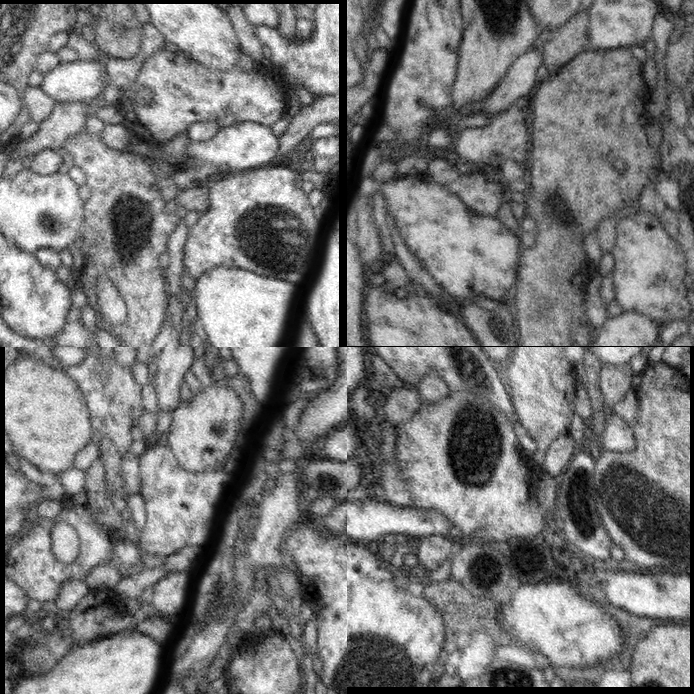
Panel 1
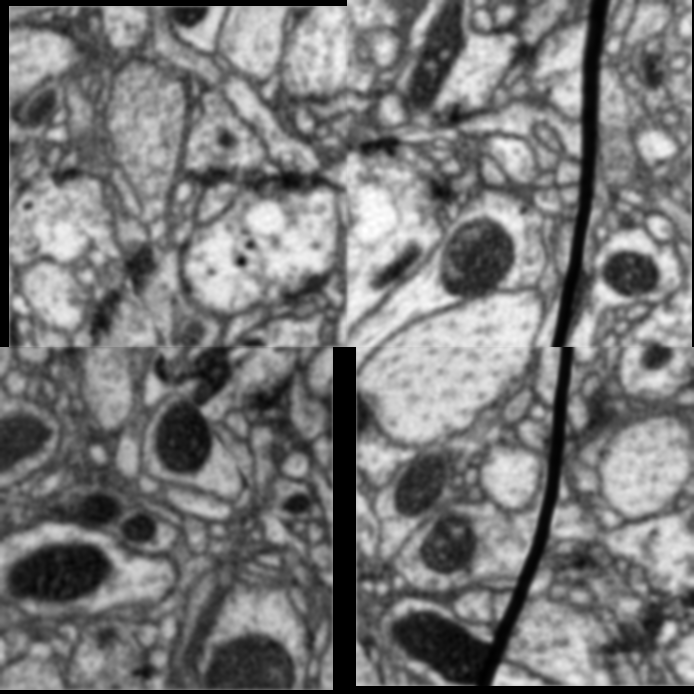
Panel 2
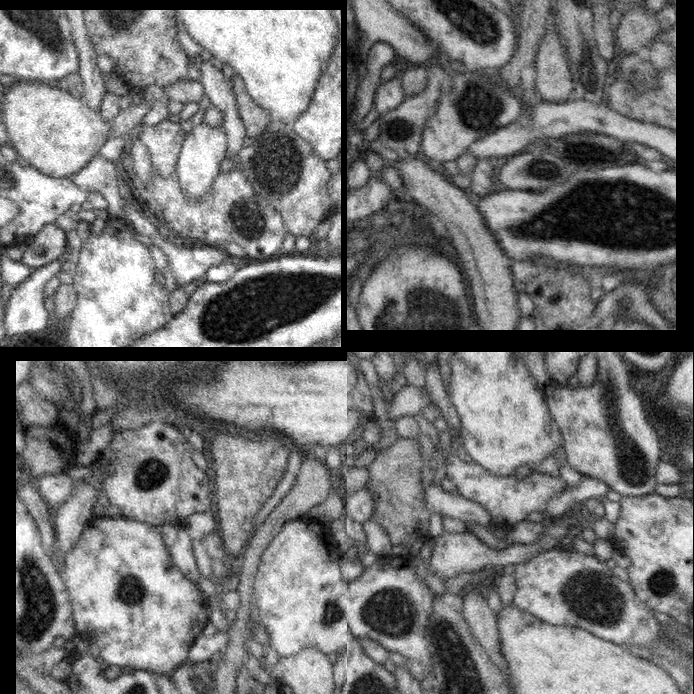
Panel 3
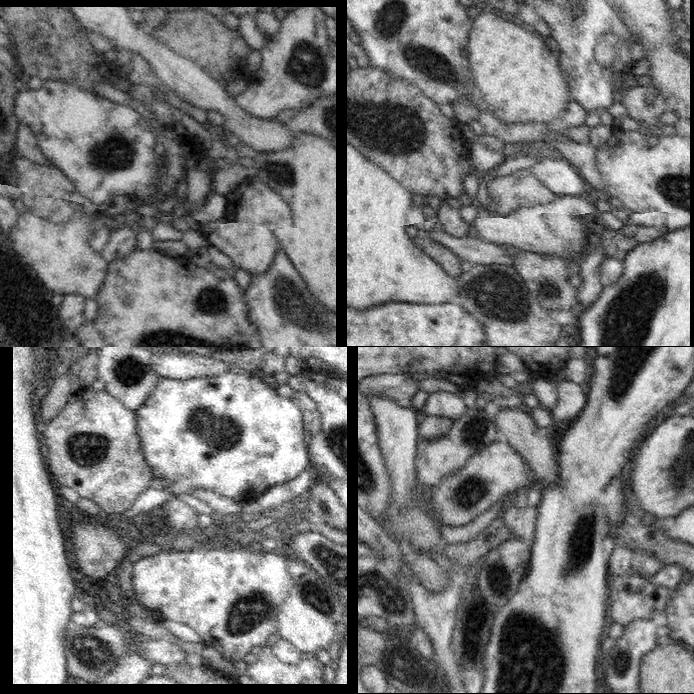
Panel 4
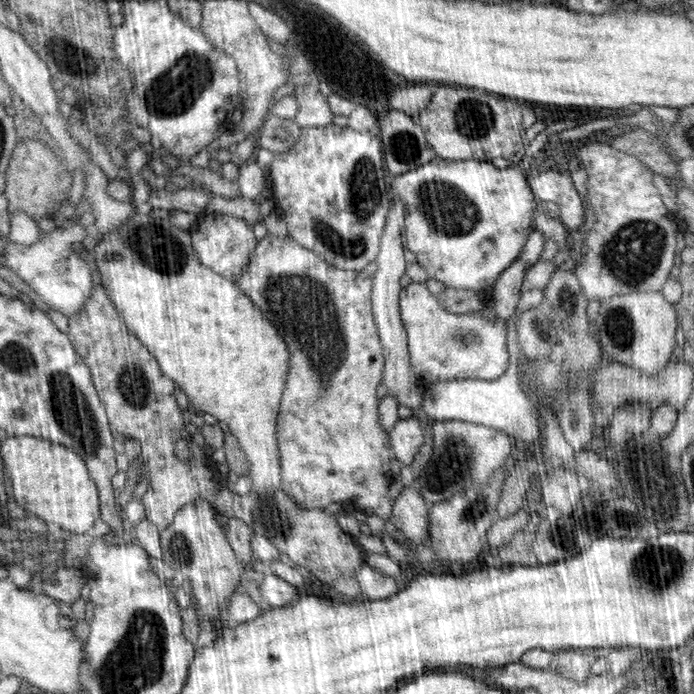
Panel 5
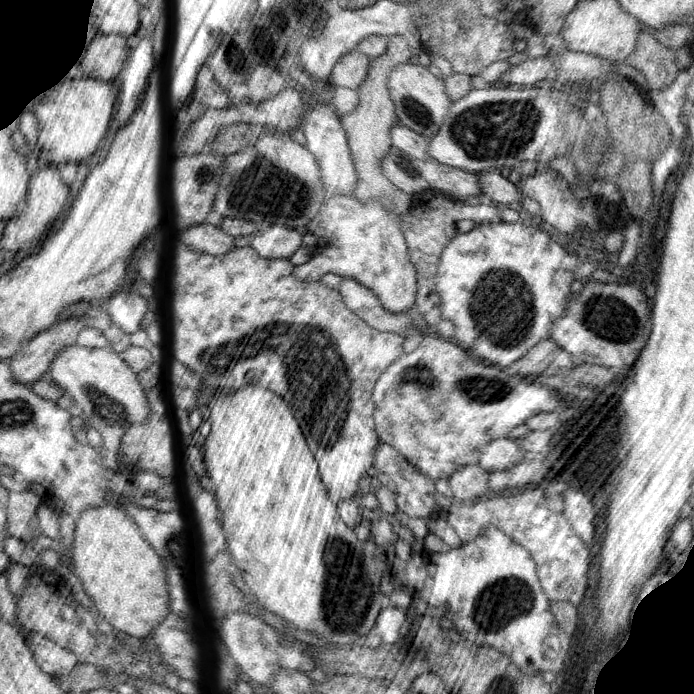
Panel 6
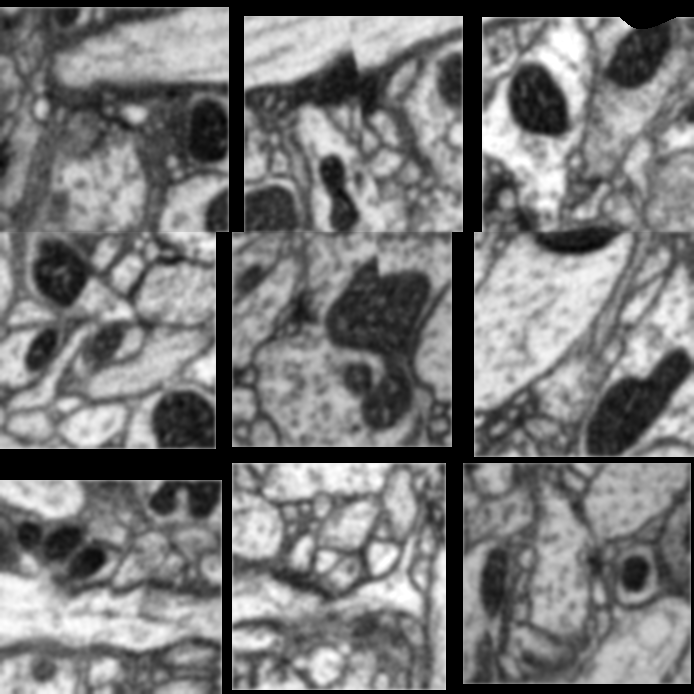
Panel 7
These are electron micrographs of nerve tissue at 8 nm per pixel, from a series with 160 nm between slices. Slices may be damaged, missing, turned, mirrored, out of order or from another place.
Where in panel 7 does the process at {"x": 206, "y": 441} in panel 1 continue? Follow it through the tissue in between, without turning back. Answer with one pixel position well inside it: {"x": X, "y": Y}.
{"x": 472, "y": 664}

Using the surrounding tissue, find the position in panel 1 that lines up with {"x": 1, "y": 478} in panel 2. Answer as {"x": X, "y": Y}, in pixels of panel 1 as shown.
{"x": 641, "y": 551}

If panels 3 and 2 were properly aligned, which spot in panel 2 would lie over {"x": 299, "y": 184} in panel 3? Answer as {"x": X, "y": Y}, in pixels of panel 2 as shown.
{"x": 397, "y": 519}

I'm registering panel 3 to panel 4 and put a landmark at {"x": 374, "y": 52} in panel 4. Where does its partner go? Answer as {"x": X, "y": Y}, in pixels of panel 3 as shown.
{"x": 394, "y": 680}

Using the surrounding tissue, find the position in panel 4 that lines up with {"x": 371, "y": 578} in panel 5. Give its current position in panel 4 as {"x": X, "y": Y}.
{"x": 571, "y": 385}

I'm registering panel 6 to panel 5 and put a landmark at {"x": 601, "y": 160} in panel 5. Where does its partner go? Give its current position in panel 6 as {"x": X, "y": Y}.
{"x": 606, "y": 175}

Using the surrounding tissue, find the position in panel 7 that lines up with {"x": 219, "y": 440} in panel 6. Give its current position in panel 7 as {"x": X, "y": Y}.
{"x": 479, "y": 402}

